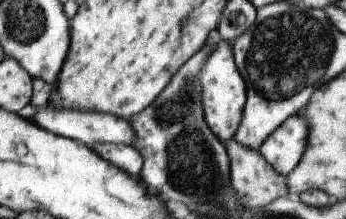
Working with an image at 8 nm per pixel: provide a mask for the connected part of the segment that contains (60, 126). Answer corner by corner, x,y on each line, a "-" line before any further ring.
47,104
47,108
38,108
30,120
35,126
39,126
39,128
43,128
47,132
53,132
57,136
81,142
81,144
85,144
88,147
97,143
130,145
135,140
135,134
133,134
133,128
129,126
129,122
123,120
123,118
117,118
117,116
113,116
112,114
65,110
64,108
53,108
53,106

